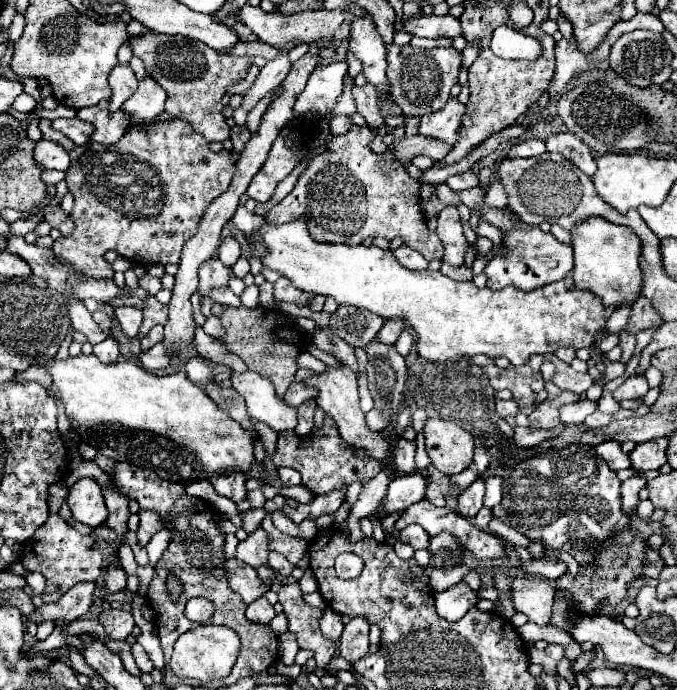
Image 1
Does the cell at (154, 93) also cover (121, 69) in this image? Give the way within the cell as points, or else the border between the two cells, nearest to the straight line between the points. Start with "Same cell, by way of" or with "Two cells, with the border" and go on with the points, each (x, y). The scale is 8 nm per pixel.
Two cells, with the border (121, 109), (124, 102), (137, 90), (139, 79)

